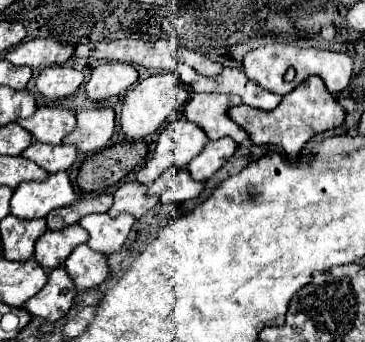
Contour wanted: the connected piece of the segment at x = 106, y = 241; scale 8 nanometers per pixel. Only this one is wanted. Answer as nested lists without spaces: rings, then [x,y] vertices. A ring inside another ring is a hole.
[[[89,214],[81,218],[81,226],[89,232],[89,246],[101,254],[113,254],[121,250],[127,240],[135,218],[131,214],[119,214],[111,218],[109,214]]]

